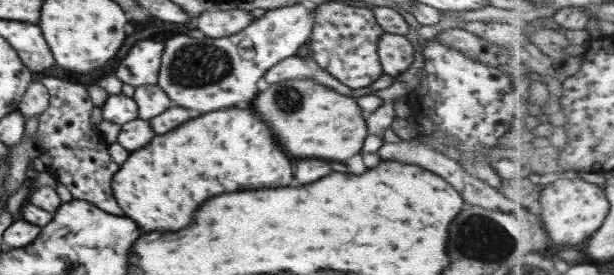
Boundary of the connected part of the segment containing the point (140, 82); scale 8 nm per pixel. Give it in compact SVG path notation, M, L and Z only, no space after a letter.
M142 40L134 44L120 60L116 78L133 87L156 84L162 58L162 41Z

